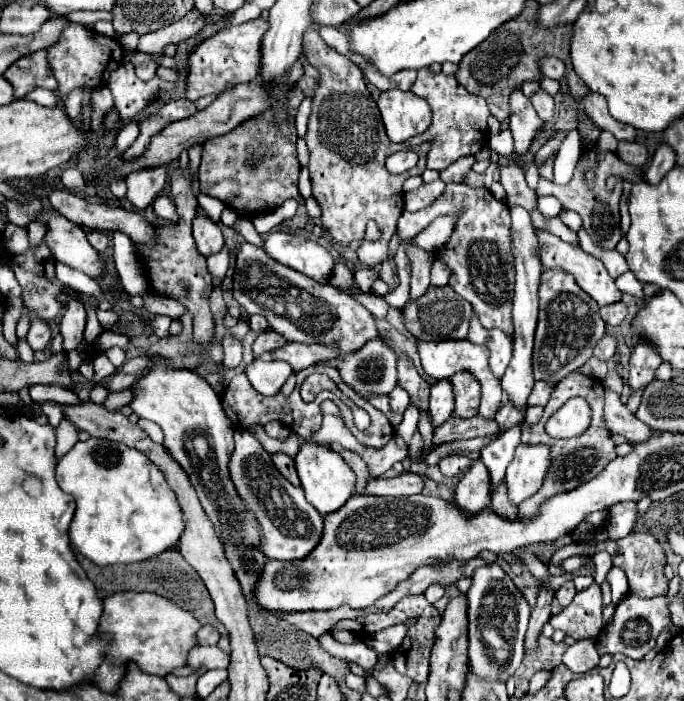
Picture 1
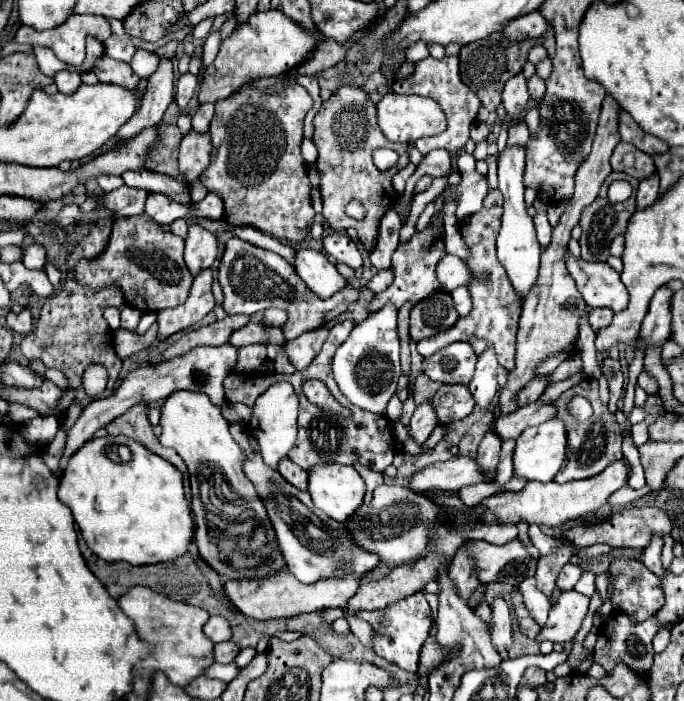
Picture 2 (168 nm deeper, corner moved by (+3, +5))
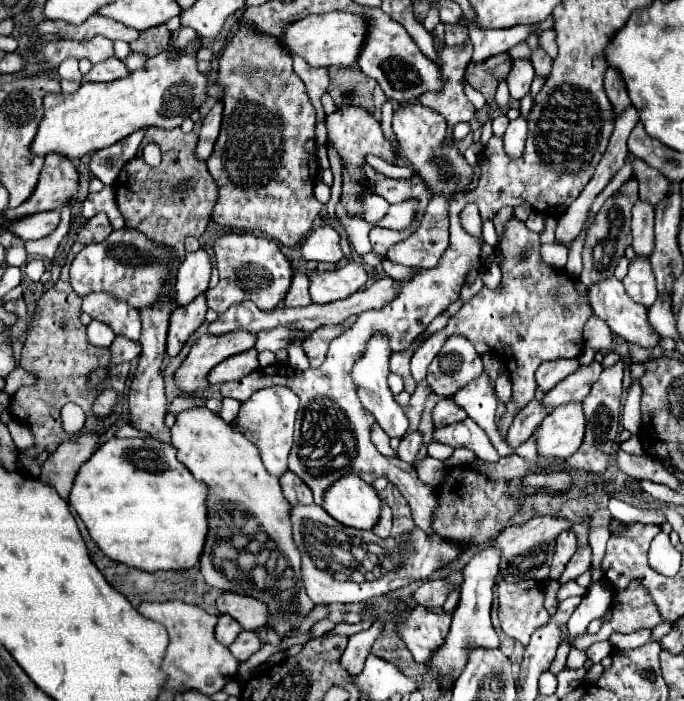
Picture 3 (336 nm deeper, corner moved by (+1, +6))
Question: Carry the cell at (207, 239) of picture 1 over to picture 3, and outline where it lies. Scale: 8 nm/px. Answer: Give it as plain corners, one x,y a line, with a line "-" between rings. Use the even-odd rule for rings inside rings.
201,247
199,251
185,253
185,259
177,273
177,297
179,305
191,303
191,299
203,291
207,291
207,283
211,277
211,259
209,253

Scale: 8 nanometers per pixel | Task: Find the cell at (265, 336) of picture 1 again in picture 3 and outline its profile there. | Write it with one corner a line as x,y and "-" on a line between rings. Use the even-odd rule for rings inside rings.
249,349
247,353
239,353
235,357
229,357
227,361
219,363
213,371
211,371
211,385
217,383
225,383
225,381
239,381
243,379
247,373
253,373
259,367
257,361
257,351

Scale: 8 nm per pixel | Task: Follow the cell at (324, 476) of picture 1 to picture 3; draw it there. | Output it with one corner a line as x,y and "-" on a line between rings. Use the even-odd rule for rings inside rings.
345,473
323,495
323,509
339,523
371,529
379,519
379,495
359,475

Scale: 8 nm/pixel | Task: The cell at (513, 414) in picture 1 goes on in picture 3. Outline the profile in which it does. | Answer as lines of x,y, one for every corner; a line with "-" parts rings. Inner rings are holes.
559,359
559,361
549,361
549,363
543,363
539,365
537,373
535,373
535,379
537,379
537,385
547,393
551,387
555,387
559,381
563,381
567,375
575,373
579,367
577,359

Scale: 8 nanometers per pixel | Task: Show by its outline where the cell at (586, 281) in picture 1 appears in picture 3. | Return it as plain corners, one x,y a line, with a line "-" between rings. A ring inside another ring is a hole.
609,277
605,281
599,281
595,285
589,287
587,291
589,295
589,303
593,307
593,313
597,317
601,317
603,321
607,321
609,329
615,333
615,335
621,335
623,339
631,341
631,343
637,343
645,349
649,347
655,347
657,341
659,341
659,335
655,335
655,331
651,329
649,321
647,321
647,309
639,303
635,303
623,289
623,283
617,279
617,277

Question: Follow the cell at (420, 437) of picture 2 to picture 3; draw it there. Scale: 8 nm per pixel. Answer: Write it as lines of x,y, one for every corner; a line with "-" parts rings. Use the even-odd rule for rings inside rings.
415,431
415,433
407,433
403,439
401,439
401,445
397,449
399,457
407,463
413,463
419,449
425,447
425,441
423,441
423,433
421,431

